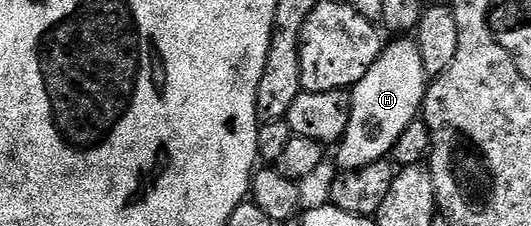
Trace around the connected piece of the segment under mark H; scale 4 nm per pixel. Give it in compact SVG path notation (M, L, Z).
M397 38L394 44L386 43L381 49L381 57L376 60L371 66L371 70L367 70L367 74L363 74L363 78L351 89L351 99L349 105L351 106L351 118L347 122L347 130L343 134L343 138L336 145L337 151L337 164L341 172L354 172L363 166L371 166L371 162L376 160L386 159L392 153L395 142L399 142L399 134L403 134L403 130L407 130L407 126L411 126L411 122L418 119L419 113L422 111L425 103L425 89L427 87L427 77L423 70L422 59L419 58L419 46L416 39L413 38Z

